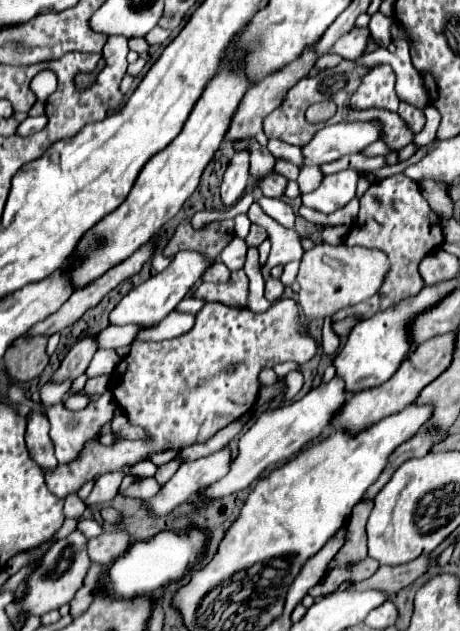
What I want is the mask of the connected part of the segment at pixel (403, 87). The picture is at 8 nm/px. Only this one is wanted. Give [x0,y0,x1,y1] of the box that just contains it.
[356,39,429,109]

